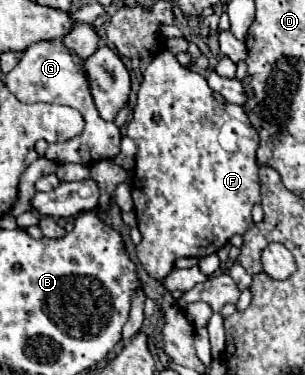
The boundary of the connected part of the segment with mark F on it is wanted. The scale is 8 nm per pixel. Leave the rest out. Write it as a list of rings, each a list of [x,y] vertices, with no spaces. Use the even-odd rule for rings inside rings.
[[[160,51],[156,57],[152,57],[150,65],[146,67],[144,71],[144,81],[140,85],[140,91],[138,91],[138,103],[134,105],[134,113],[132,113],[132,121],[128,123],[128,137],[134,139],[134,143],[138,145],[138,153],[136,153],[136,173],[134,173],[134,181],[132,181],[132,197],[134,197],[134,209],[136,209],[136,217],[138,217],[138,229],[142,233],[142,241],[136,245],[136,253],[138,253],[138,259],[144,267],[144,271],[156,279],[158,283],[162,283],[166,279],[166,275],[172,271],[174,267],[174,261],[180,259],[180,257],[196,257],[196,259],[202,259],[206,255],[212,255],[212,253],[218,253],[218,249],[236,233],[244,235],[246,229],[254,223],[252,221],[252,207],[256,203],[260,203],[260,179],[258,179],[258,163],[256,163],[256,149],[258,149],[258,133],[256,129],[252,129],[252,123],[248,121],[248,115],[244,113],[242,107],[238,105],[232,105],[228,103],[224,97],[220,97],[220,93],[212,91],[208,87],[208,81],[198,75],[196,71],[192,69],[186,69],[182,67],[174,53],[170,51]],[[154,115],[160,115],[160,123],[154,123],[152,117]],[[218,133],[226,133],[226,149],[220,145],[220,139],[218,139]]]

